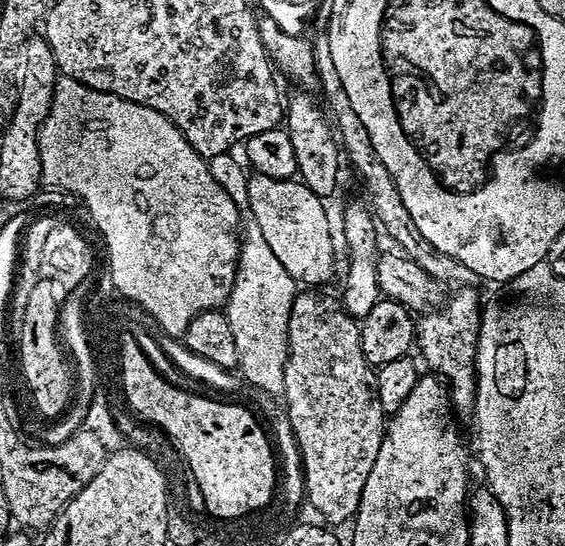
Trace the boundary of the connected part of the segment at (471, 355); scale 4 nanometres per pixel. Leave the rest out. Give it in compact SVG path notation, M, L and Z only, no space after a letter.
M458 287L454 298L446 305L446 313L430 313L416 321L416 349L422 352L431 374L444 382L455 414L473 414L478 390L476 362L478 360L478 328L482 322L483 306L478 305L478 293L474 287Z

